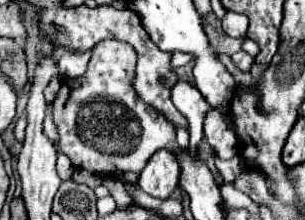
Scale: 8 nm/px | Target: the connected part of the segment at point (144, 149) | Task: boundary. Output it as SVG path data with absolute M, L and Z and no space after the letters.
M105 40L93 48L91 62L83 76L61 80L51 110L59 134L55 150L65 154L73 166L105 174L127 170L139 174L157 150L175 142L175 128L169 120L139 100L131 84L131 78L135 78L135 60L137 54L129 44Z

